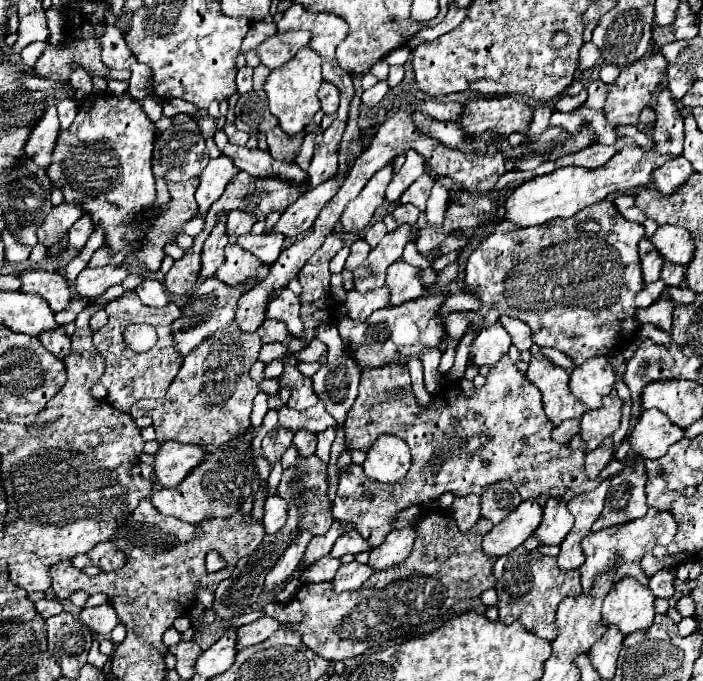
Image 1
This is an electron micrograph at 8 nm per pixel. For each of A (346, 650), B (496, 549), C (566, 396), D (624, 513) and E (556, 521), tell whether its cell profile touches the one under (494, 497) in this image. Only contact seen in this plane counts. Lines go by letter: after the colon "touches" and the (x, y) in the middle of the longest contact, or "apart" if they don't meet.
A: touches (488, 520)
B: touches (509, 514)
C: apart
D: apart
E: apart

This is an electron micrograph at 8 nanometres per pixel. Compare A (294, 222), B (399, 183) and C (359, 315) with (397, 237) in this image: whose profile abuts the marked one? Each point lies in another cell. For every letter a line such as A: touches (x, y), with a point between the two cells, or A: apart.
A: apart
B: apart
C: touches (369, 290)

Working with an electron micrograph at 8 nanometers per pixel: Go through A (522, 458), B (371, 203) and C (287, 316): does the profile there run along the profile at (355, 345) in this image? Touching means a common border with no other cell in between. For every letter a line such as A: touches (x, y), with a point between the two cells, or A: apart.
A: touches (385, 364)
B: apart
C: apart

